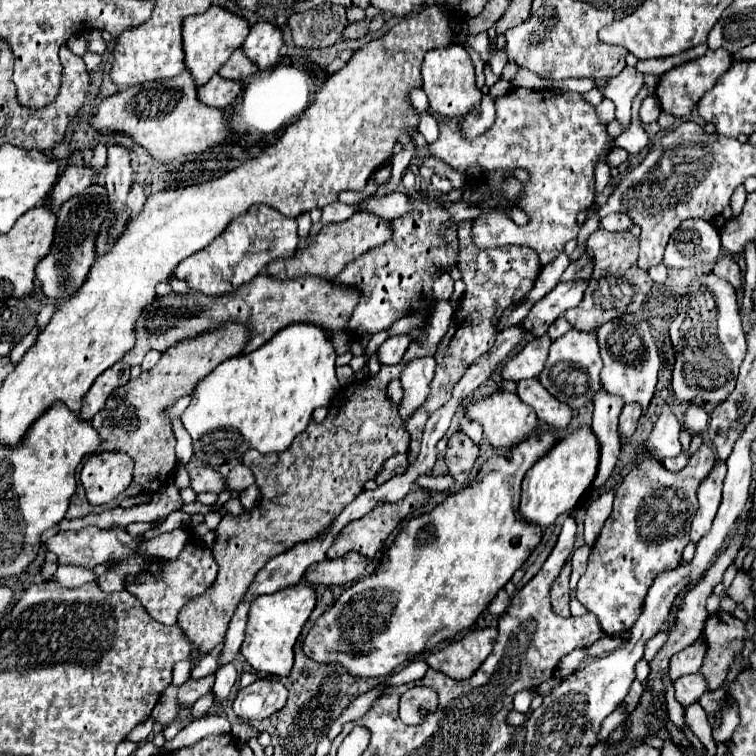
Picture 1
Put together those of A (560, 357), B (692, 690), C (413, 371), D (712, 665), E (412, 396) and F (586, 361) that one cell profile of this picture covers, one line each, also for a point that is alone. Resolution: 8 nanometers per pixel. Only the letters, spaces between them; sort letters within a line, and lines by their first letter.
A F
B
C E
D

